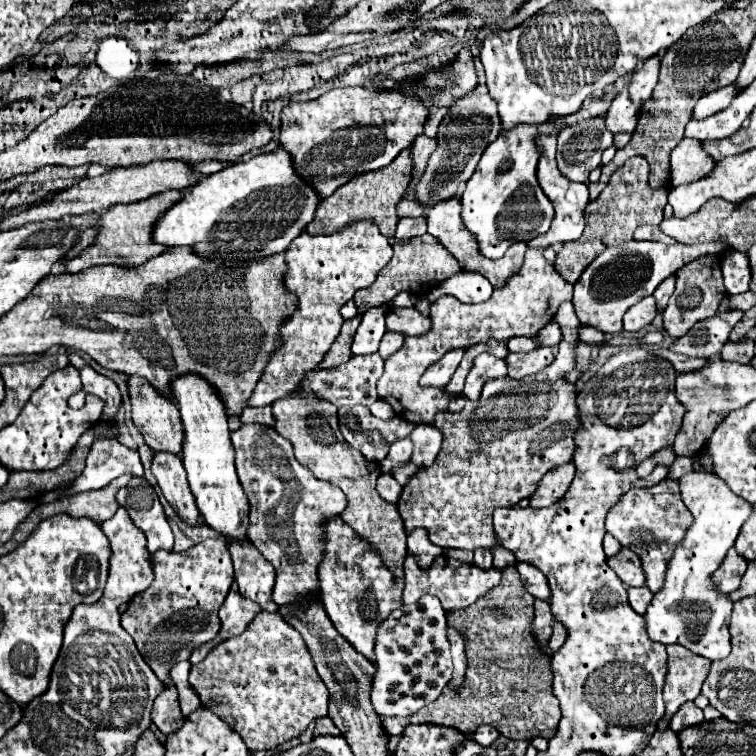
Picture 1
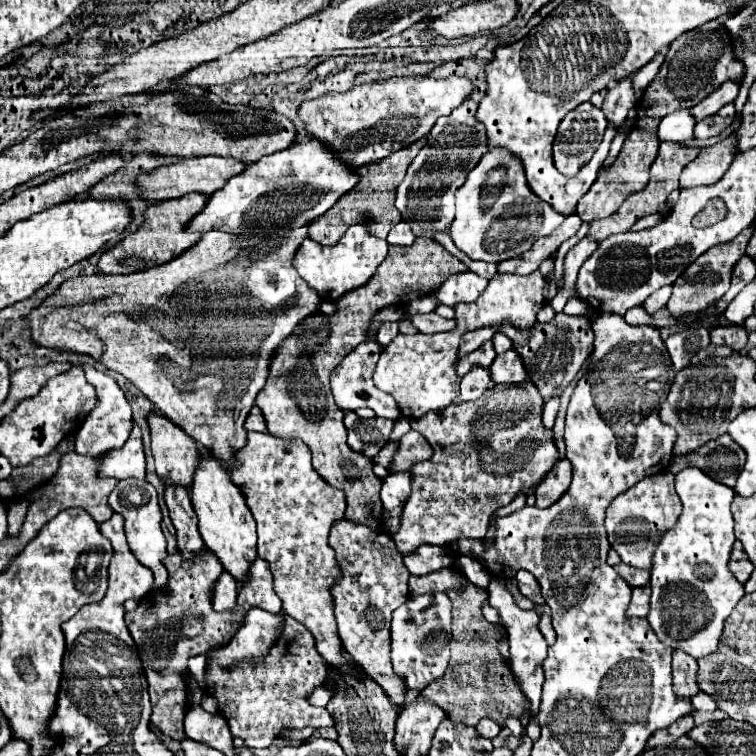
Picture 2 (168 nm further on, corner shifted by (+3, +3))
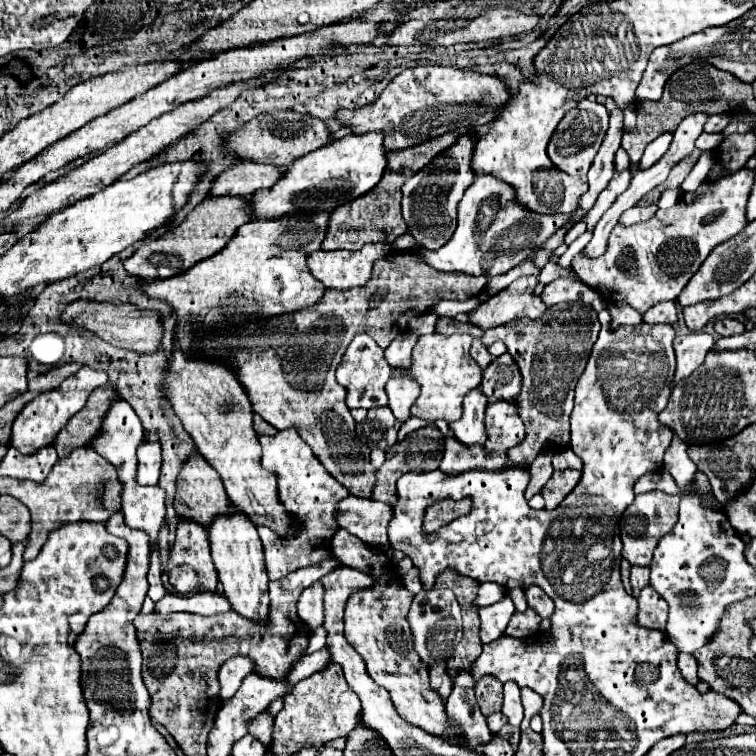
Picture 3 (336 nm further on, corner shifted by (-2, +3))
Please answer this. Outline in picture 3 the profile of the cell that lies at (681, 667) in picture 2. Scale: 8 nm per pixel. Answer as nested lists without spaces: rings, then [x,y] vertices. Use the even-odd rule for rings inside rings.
[[[680,653],[678,655],[678,667],[684,675],[684,679],[692,685],[698,683],[698,675],[696,675],[696,659],[690,653]]]

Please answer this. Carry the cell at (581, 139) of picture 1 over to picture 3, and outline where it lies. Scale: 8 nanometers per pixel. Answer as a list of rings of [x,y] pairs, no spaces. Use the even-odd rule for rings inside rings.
[[[580,99],[578,105],[574,109],[570,109],[566,113],[566,117],[562,117],[562,121],[558,123],[558,129],[554,131],[554,137],[550,137],[550,145],[548,145],[548,157],[554,163],[556,169],[572,175],[572,177],[584,177],[600,149],[600,143],[604,141],[608,129],[608,111],[604,105],[590,101],[590,99]]]

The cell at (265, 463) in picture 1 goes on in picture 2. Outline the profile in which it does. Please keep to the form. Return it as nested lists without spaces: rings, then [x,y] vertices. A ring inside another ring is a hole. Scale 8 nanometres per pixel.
[[[247,433],[247,445],[235,451],[231,459],[231,481],[243,491],[247,505],[257,521],[257,553],[271,567],[275,579],[275,593],[283,601],[283,613],[301,621],[315,639],[317,651],[327,663],[339,671],[347,671],[349,665],[341,655],[341,639],[337,635],[333,617],[333,599],[329,595],[331,585],[341,577],[335,561],[335,553],[327,543],[333,521],[345,517],[345,493],[323,481],[311,467],[311,451],[301,441],[283,441],[269,433]]]

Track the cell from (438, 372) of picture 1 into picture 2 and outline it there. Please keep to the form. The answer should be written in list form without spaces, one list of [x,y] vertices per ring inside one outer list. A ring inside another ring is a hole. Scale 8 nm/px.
[[[557,313],[551,323],[545,323],[545,325],[537,323],[533,329],[523,331],[523,333],[517,331],[515,327],[511,327],[511,325],[483,327],[483,329],[477,329],[477,331],[469,331],[461,337],[457,359],[461,359],[461,355],[467,355],[467,353],[475,351],[479,345],[483,345],[487,339],[491,339],[495,331],[505,333],[513,341],[513,347],[519,351],[519,355],[525,361],[529,381],[533,381],[539,387],[539,391],[543,395],[543,401],[549,401],[553,391],[561,393],[575,379],[577,371],[581,369],[581,365],[585,363],[585,359],[593,351],[591,321],[587,317],[571,317],[571,315],[565,315],[565,313]]]

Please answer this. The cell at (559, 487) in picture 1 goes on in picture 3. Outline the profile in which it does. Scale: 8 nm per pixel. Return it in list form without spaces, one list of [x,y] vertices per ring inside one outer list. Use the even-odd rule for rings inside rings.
[[[566,469],[566,471],[554,471],[550,481],[542,489],[542,497],[546,501],[546,509],[556,509],[562,499],[578,485],[580,471]]]

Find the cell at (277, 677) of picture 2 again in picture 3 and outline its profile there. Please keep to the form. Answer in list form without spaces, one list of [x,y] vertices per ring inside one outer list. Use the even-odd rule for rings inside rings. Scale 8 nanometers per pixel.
[[[262,713],[250,723],[248,731],[268,747],[270,741],[272,741],[272,727],[274,727],[274,719],[268,713]]]

